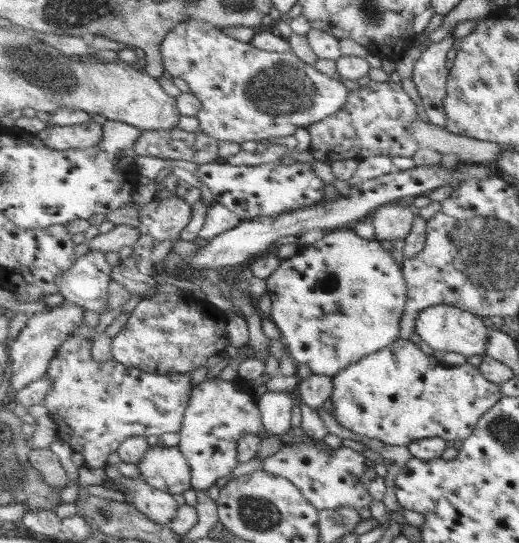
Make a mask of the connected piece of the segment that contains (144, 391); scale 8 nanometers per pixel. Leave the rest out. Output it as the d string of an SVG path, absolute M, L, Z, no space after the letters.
M77 331L61 345L59 354L51 361L51 368L46 376L53 389L48 394L45 404L61 430L60 439L85 457L85 465L88 468L107 468L111 454L118 452L129 438L161 437L167 432L180 433L185 426L186 411L190 409L195 386L191 384L189 373L155 375L128 367L115 358L99 361L94 355L93 339Z

